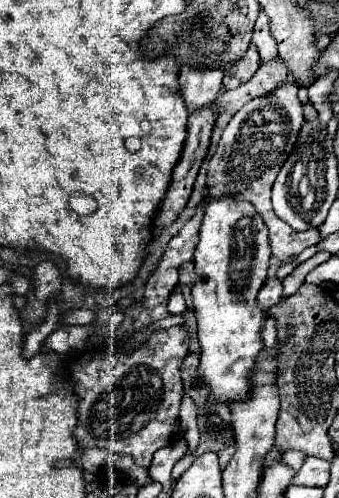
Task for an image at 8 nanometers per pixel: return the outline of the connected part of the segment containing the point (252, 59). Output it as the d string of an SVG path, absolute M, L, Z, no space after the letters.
M250 43L248 51L244 53L242 59L238 59L232 65L226 65L226 71L224 71L224 87L226 89L240 87L242 83L246 83L246 81L250 81L254 77L254 73L258 71L258 67L260 67L258 49L256 49L254 43Z

